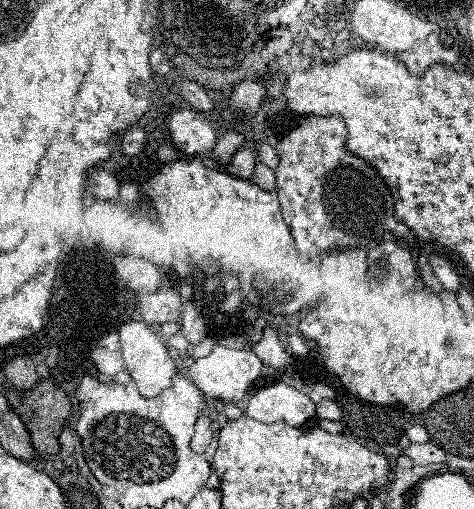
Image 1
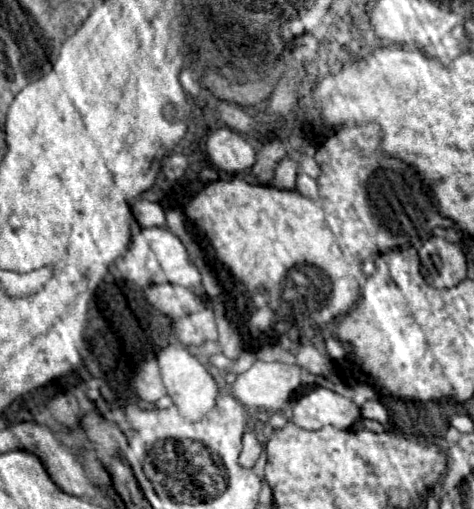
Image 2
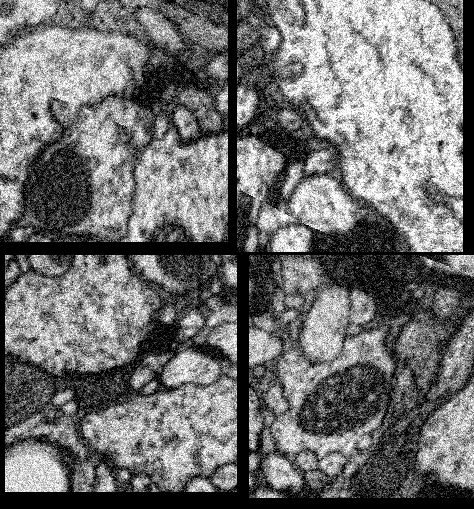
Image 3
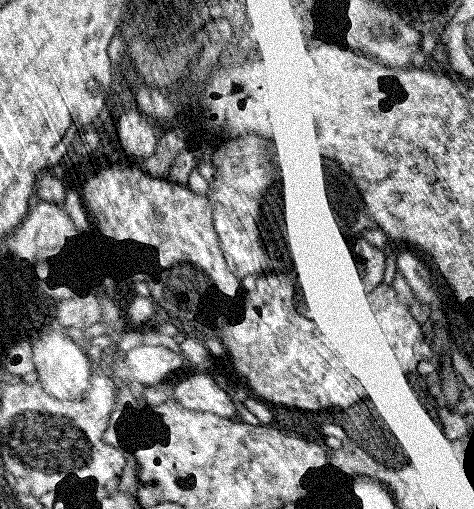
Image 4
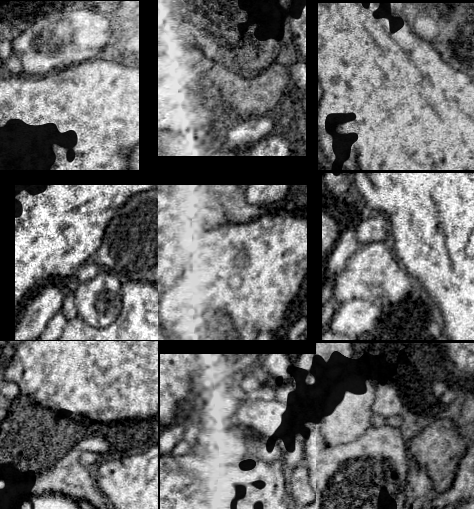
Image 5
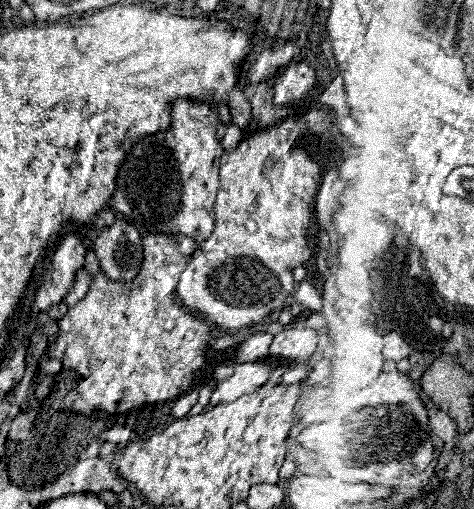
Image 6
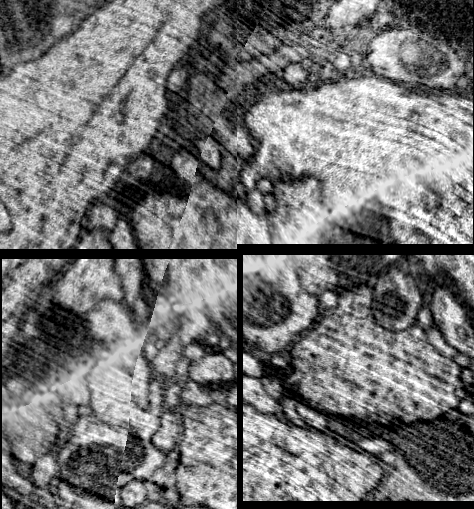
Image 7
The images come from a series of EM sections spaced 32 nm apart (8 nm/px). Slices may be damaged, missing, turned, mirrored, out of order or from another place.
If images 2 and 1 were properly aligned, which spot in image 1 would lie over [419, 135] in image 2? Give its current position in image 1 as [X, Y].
[382, 138]

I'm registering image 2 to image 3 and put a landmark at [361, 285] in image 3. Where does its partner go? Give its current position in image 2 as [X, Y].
[145, 362]

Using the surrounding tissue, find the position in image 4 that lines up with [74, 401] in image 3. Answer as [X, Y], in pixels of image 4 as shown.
[328, 435]

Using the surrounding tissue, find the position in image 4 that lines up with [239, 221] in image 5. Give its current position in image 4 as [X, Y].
[158, 176]

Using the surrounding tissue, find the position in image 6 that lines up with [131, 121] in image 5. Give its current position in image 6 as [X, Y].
[162, 71]

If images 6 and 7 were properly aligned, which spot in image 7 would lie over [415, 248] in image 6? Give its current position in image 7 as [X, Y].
[28, 307]

